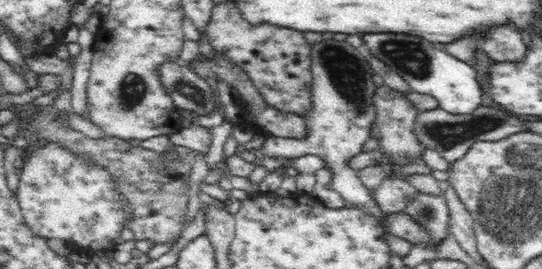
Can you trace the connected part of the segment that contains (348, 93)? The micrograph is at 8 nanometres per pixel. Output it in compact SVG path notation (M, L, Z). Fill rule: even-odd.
M335 39L312 44L311 60L313 126L309 134L301 140L267 136L261 152L267 157L284 156L295 159L306 154L321 157L325 161L325 168L334 172L331 180L332 189L338 192L344 200L354 204L353 207L377 217L379 221L384 221L388 213L378 207L378 204L373 201L373 190L367 188L359 180L356 171L348 165L350 160L362 151L365 143L373 138L372 124L376 121L374 92L377 87L373 81L372 66L357 48L347 41Z

